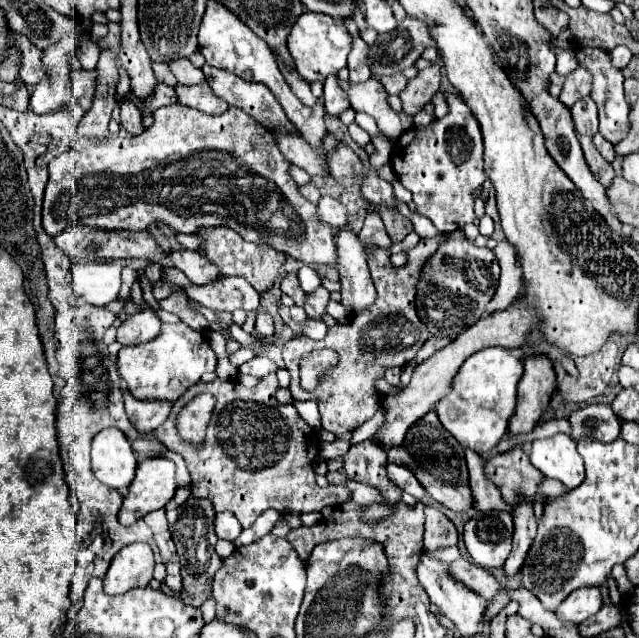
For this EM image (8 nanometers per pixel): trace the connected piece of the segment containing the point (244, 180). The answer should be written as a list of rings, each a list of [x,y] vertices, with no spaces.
[[[176,102],[172,106],[158,108],[154,112],[154,124],[140,136],[76,136],[64,154],[50,160],[50,180],[44,192],[42,224],[50,236],[60,234],[70,224],[144,232],[154,222],[162,222],[184,234],[224,224],[240,232],[244,240],[268,244],[308,266],[326,264],[338,268],[336,232],[318,218],[318,208],[298,194],[296,182],[288,176],[288,166],[290,164],[284,162],[280,150],[276,150],[272,134],[268,134],[258,120],[244,114],[244,110],[230,108],[222,116],[208,116]]]

